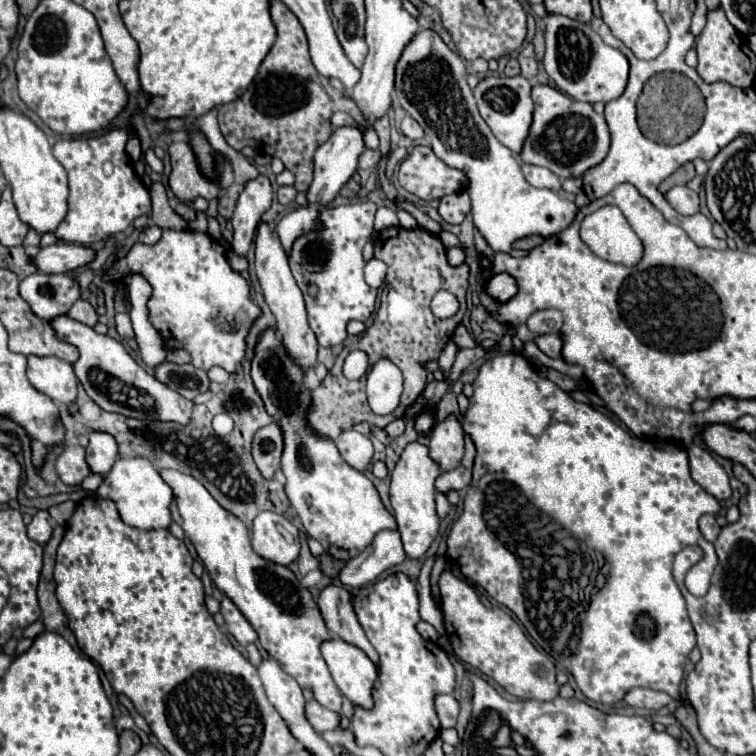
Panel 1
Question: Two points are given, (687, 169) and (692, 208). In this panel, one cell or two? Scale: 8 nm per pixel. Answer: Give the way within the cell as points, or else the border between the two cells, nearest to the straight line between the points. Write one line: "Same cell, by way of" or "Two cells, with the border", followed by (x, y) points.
Two cells, with the border (664, 195), (666, 194), (666, 192), (668, 192), (668, 190), (671, 190), (674, 186), (690, 184)

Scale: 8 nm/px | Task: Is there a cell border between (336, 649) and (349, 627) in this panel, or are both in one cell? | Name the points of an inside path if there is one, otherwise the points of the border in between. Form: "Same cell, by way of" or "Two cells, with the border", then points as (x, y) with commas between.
Two cells, with the border (332, 639), (343, 640), (348, 642), (348, 644), (352, 644), (352, 646), (356, 646), (356, 648), (360, 648), (378, 667)

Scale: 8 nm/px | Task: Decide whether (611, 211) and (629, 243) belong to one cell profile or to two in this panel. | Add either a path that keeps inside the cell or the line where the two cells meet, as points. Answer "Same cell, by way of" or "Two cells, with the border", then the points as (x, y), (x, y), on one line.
Same cell, by way of (614, 228)

